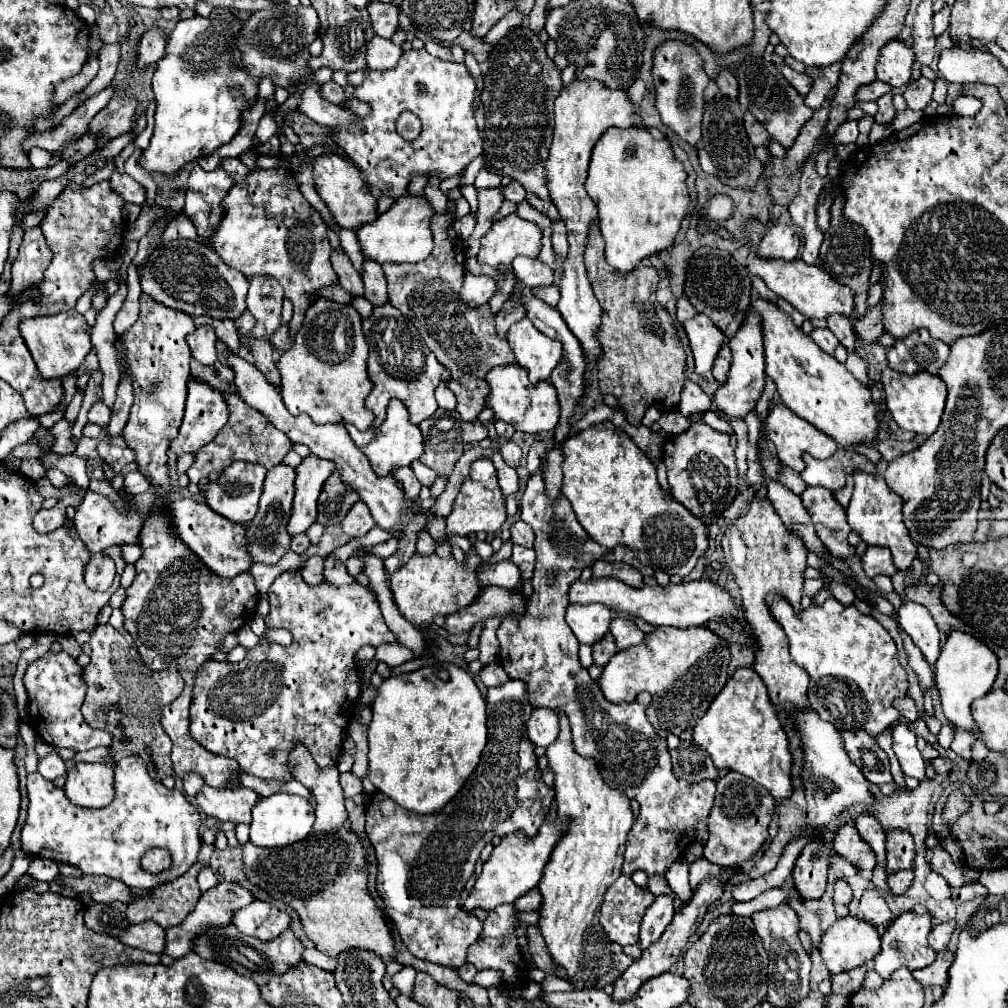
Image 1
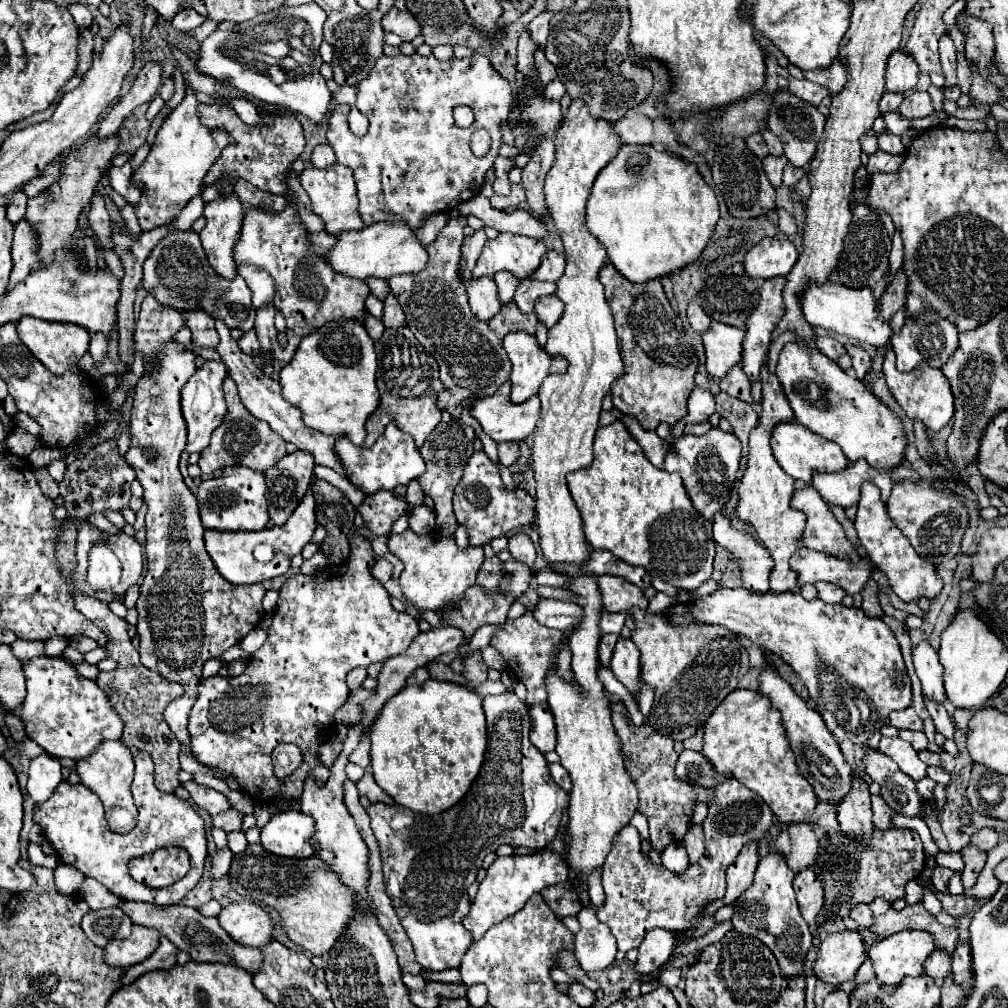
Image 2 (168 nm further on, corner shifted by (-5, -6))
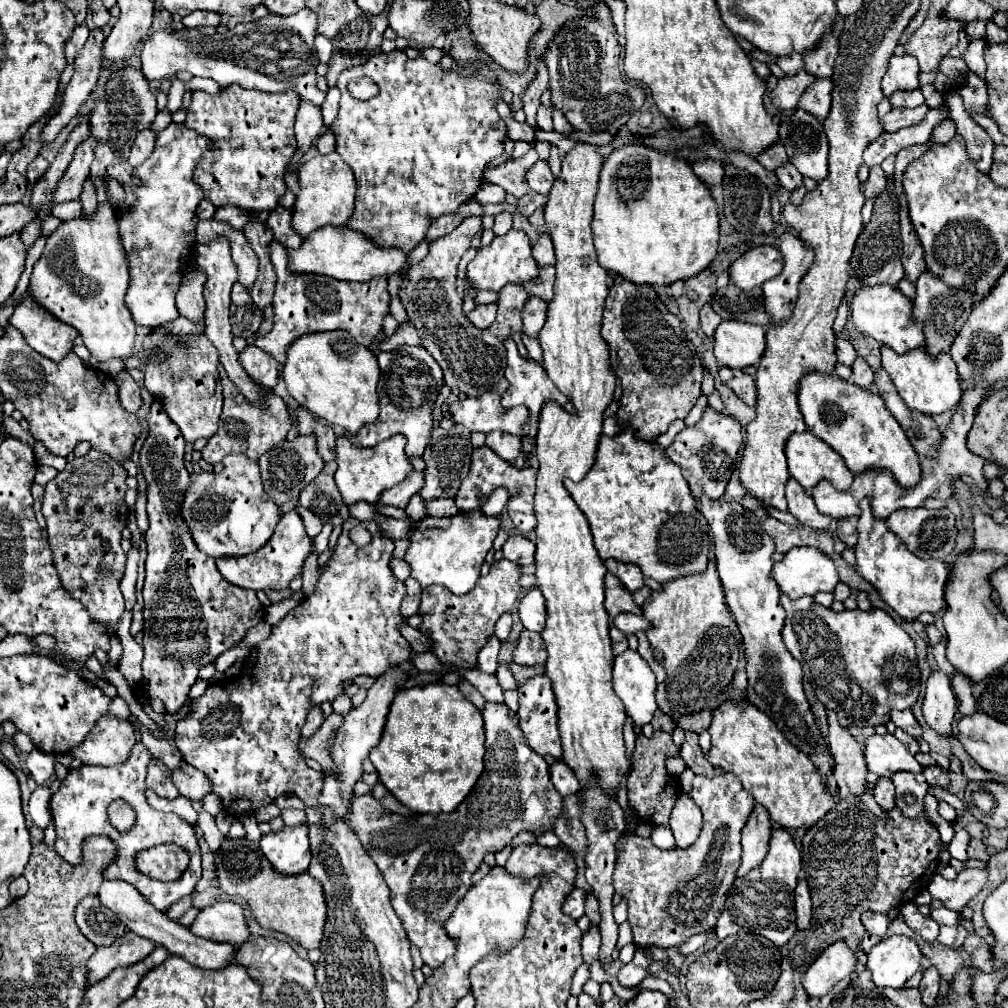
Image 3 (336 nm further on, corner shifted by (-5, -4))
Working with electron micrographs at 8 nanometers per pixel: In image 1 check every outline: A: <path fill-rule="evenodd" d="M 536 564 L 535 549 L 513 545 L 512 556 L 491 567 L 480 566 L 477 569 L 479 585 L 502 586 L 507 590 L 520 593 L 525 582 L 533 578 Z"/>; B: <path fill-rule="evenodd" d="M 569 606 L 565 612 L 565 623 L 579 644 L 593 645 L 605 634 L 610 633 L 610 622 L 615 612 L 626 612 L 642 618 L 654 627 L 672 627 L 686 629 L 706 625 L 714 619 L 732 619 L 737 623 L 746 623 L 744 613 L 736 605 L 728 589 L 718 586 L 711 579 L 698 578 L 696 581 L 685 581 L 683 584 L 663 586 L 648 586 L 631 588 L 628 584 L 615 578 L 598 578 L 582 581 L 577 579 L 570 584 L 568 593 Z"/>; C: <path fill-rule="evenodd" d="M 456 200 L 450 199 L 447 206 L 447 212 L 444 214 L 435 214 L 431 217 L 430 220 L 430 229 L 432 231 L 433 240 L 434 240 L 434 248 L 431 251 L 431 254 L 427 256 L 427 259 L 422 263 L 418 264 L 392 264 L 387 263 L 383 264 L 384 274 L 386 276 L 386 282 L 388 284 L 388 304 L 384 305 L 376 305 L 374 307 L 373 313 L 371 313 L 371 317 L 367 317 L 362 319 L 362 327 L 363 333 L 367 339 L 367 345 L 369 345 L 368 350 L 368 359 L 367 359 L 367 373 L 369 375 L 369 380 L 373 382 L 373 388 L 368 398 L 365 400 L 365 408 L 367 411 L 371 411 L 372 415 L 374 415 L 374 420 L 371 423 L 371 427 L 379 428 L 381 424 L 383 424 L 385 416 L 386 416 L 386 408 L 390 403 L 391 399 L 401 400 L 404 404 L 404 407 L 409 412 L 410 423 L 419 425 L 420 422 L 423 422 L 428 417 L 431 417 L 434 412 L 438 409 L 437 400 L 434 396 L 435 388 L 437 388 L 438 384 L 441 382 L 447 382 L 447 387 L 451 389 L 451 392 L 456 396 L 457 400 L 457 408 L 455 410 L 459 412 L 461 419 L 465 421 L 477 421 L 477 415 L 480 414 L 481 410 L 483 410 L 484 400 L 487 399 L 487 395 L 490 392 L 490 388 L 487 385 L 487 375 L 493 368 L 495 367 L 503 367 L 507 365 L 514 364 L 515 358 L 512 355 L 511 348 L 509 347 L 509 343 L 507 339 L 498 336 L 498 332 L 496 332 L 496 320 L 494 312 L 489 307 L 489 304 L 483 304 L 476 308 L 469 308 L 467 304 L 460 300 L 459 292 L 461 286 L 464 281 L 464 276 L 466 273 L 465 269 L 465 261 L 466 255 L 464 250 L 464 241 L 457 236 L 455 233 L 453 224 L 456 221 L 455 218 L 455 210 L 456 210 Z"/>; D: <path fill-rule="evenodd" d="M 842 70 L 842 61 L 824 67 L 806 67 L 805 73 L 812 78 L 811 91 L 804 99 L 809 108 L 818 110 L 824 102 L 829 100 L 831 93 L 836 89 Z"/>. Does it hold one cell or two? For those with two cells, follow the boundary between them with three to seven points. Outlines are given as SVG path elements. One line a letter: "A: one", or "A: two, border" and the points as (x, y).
A: two, border (510, 558), (520, 572), (520, 577), (512, 589)
B: two, border (569, 603), (586, 604), (600, 602), (611, 609)
C: two, border (388, 303), (418, 333), (434, 357), (448, 371), (449, 378), (447, 382)
D: one

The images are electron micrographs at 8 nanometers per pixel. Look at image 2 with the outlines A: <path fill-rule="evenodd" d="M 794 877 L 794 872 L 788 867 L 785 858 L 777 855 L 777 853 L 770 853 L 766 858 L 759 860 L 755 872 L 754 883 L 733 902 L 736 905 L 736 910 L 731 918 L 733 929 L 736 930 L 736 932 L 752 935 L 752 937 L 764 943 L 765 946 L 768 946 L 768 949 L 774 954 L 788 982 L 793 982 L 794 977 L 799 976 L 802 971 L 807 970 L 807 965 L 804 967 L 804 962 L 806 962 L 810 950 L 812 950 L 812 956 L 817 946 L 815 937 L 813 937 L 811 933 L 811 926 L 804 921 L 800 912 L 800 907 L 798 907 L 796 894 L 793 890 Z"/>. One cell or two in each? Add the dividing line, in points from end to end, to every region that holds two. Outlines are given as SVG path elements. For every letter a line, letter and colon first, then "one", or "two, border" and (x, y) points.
A: one

